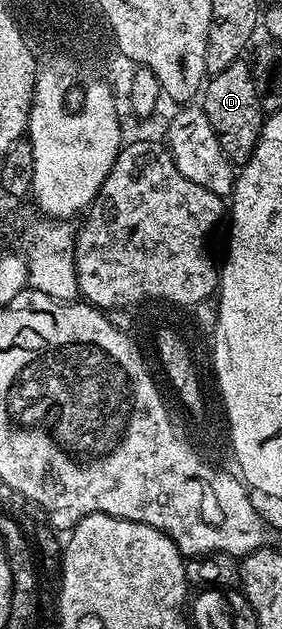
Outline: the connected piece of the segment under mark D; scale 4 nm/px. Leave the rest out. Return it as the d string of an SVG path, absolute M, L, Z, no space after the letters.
M237 61L222 69L222 73L211 76L202 91L202 106L228 158L236 165L247 163L260 139L260 130L264 128L266 118L261 96L256 94L251 66L247 62Z

